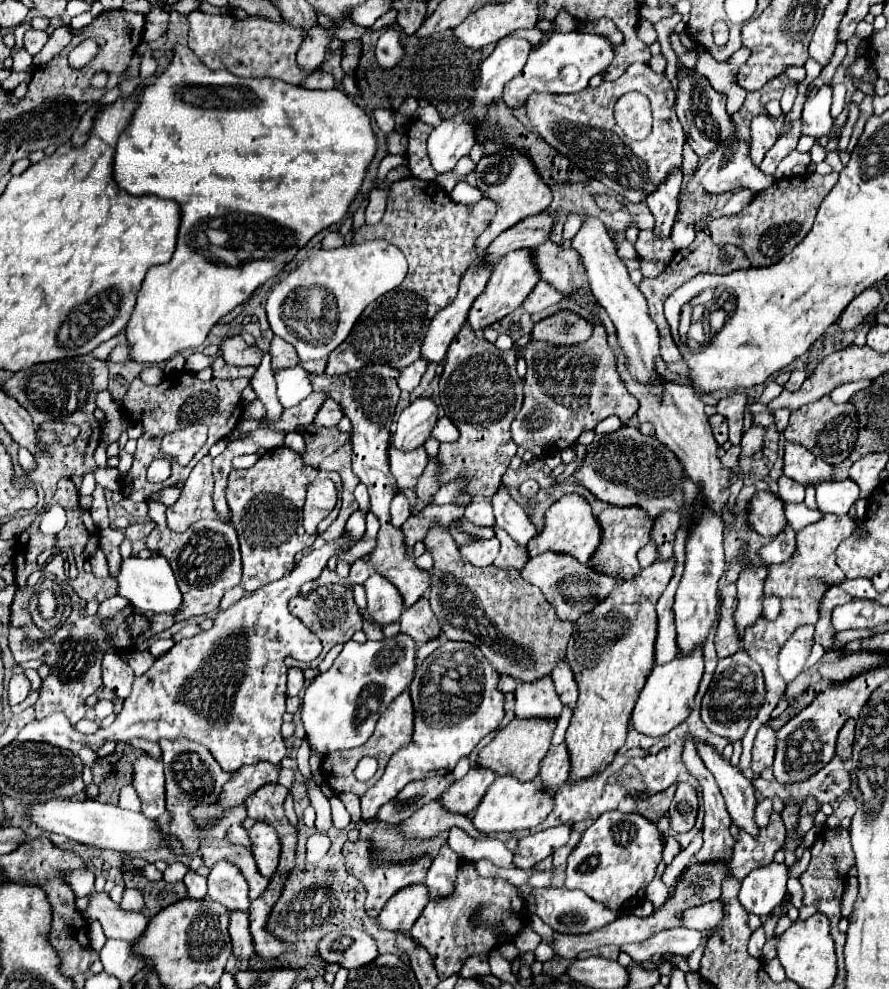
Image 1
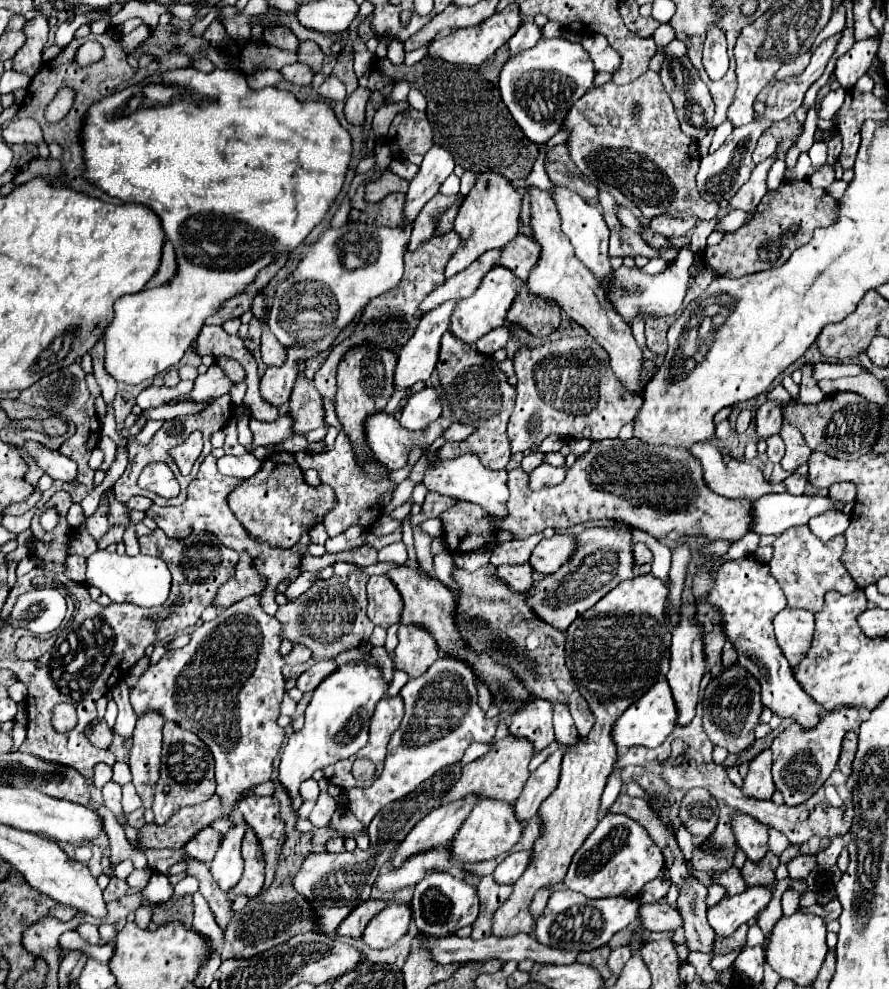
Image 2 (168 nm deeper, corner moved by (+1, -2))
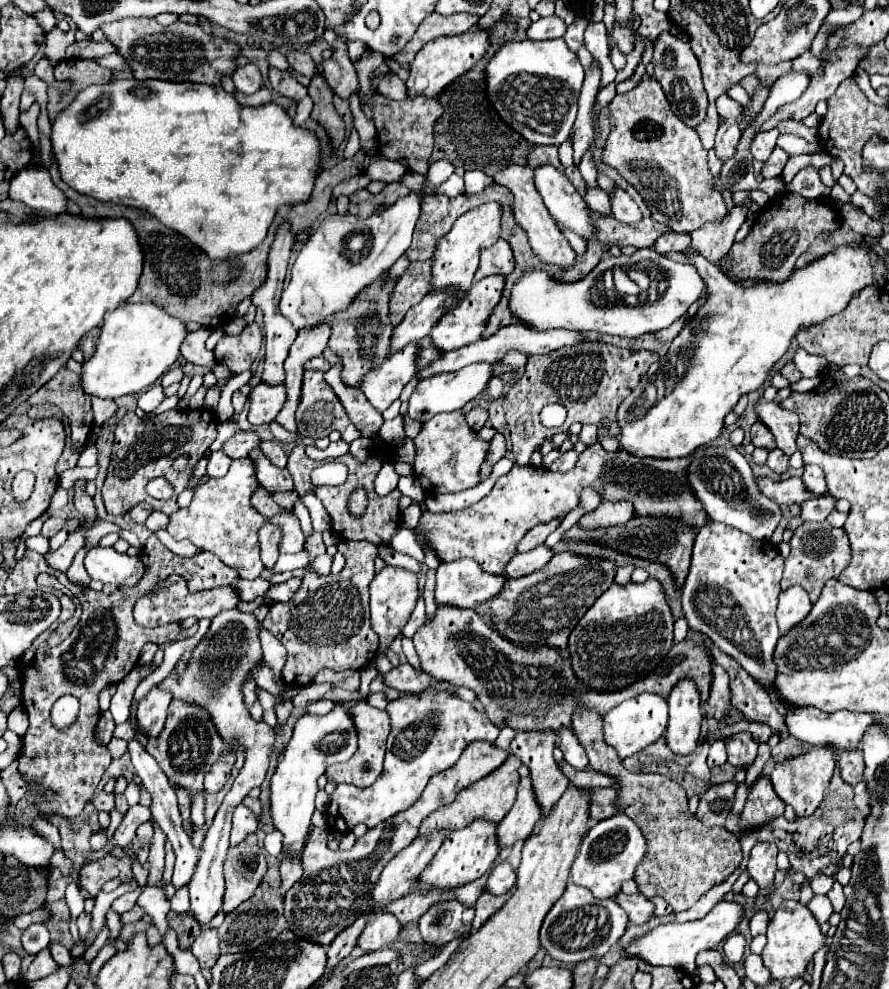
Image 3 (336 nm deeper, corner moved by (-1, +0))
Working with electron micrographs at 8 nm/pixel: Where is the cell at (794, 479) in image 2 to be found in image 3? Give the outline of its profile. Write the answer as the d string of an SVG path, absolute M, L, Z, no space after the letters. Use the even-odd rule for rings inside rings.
M804 465L802 481L804 481L806 489L808 489L812 495L822 495L822 493L826 493L824 471L822 471L818 465Z

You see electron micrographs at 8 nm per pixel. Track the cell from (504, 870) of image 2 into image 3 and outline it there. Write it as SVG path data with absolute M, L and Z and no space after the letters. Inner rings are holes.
M502 861L492 869L488 883L486 883L486 889L494 895L502 895L502 893L508 893L514 887L514 883L516 883L514 867L508 861Z

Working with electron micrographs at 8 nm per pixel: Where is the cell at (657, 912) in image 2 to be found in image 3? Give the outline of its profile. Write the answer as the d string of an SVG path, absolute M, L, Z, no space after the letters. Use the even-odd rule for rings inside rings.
M620 891L620 893L616 895L616 899L618 899L620 907L628 913L628 917L630 917L630 921L632 921L634 925L644 925L644 923L648 923L648 921L652 919L652 909L654 909L654 905L652 905L652 901L646 899L644 895L624 895L624 893Z

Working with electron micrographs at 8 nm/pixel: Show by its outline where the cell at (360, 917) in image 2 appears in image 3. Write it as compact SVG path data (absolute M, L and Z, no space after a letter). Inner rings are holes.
M364 913L364 917L358 917L352 927L344 929L344 933L338 933L336 939L332 941L332 945L328 945L328 969L326 971L332 971L344 957L350 955L350 951L356 947L356 941L360 937L360 933L364 931L366 927L366 921L368 921L368 913Z

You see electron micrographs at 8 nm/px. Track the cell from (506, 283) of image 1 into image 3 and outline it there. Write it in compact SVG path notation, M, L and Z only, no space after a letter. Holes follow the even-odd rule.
M490 275L482 281L476 281L472 285L472 289L468 291L468 297L464 297L462 301L458 301L456 307L452 307L448 313L444 313L444 317L430 331L436 347L440 347L442 351L452 351L452 349L460 349L464 345L478 341L486 329L486 323L488 323L494 307L502 299L504 283L506 283L506 277L500 277L500 275Z

